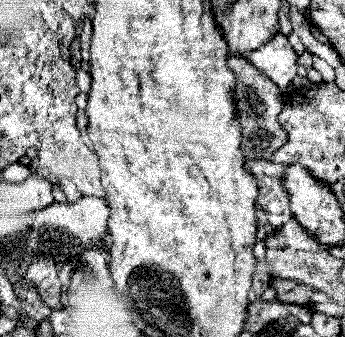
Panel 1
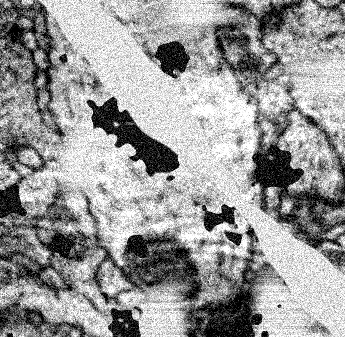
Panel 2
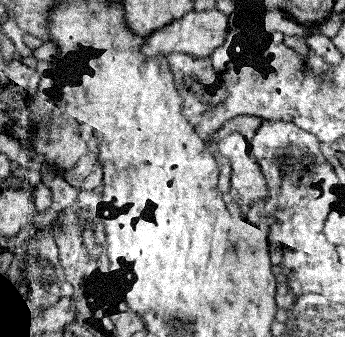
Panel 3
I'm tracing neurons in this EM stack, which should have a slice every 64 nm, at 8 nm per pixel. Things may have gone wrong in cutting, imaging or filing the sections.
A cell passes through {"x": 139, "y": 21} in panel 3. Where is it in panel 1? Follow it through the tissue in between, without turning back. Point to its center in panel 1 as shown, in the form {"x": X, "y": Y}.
{"x": 245, "y": 12}

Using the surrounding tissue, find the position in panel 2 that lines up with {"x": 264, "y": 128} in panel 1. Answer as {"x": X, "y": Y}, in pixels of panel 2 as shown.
{"x": 252, "y": 54}

